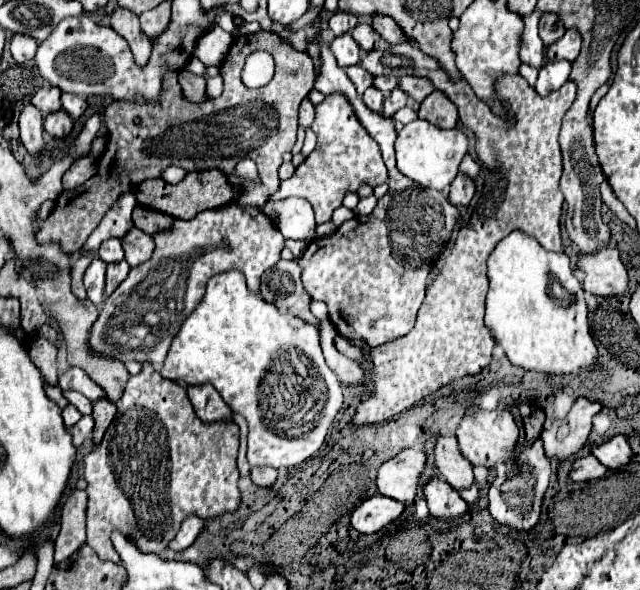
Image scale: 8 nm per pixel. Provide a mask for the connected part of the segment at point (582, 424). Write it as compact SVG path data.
M581 397L563 421L553 421L553 425L541 433L549 461L555 459L557 463L563 463L567 457L581 451L591 433L591 419L599 411L599 403Z

